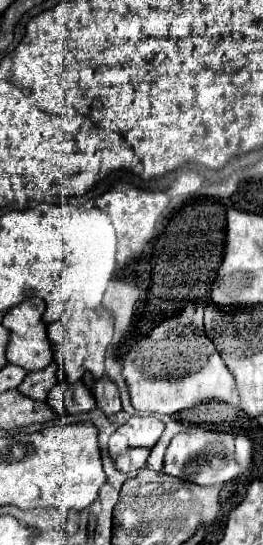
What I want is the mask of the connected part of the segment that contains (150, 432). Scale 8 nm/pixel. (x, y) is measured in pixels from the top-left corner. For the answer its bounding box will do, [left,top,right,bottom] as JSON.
[119,415,163,447]

